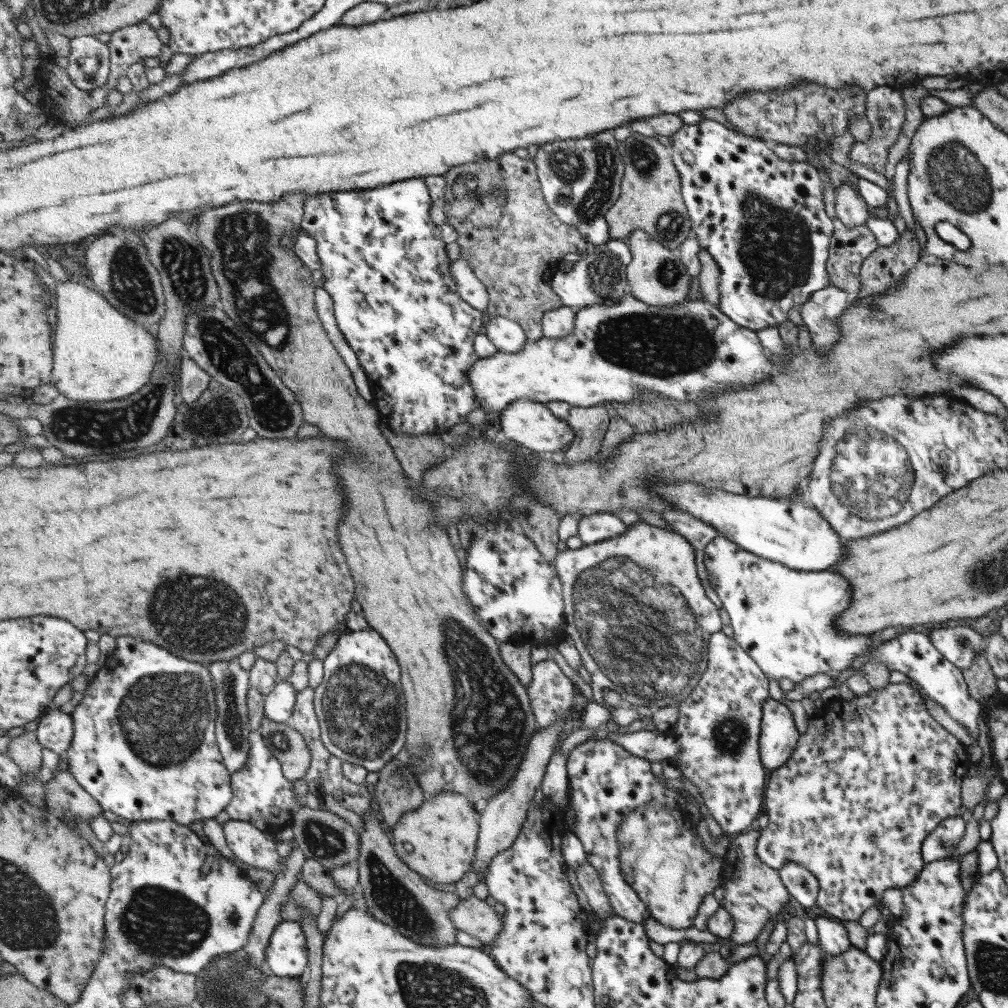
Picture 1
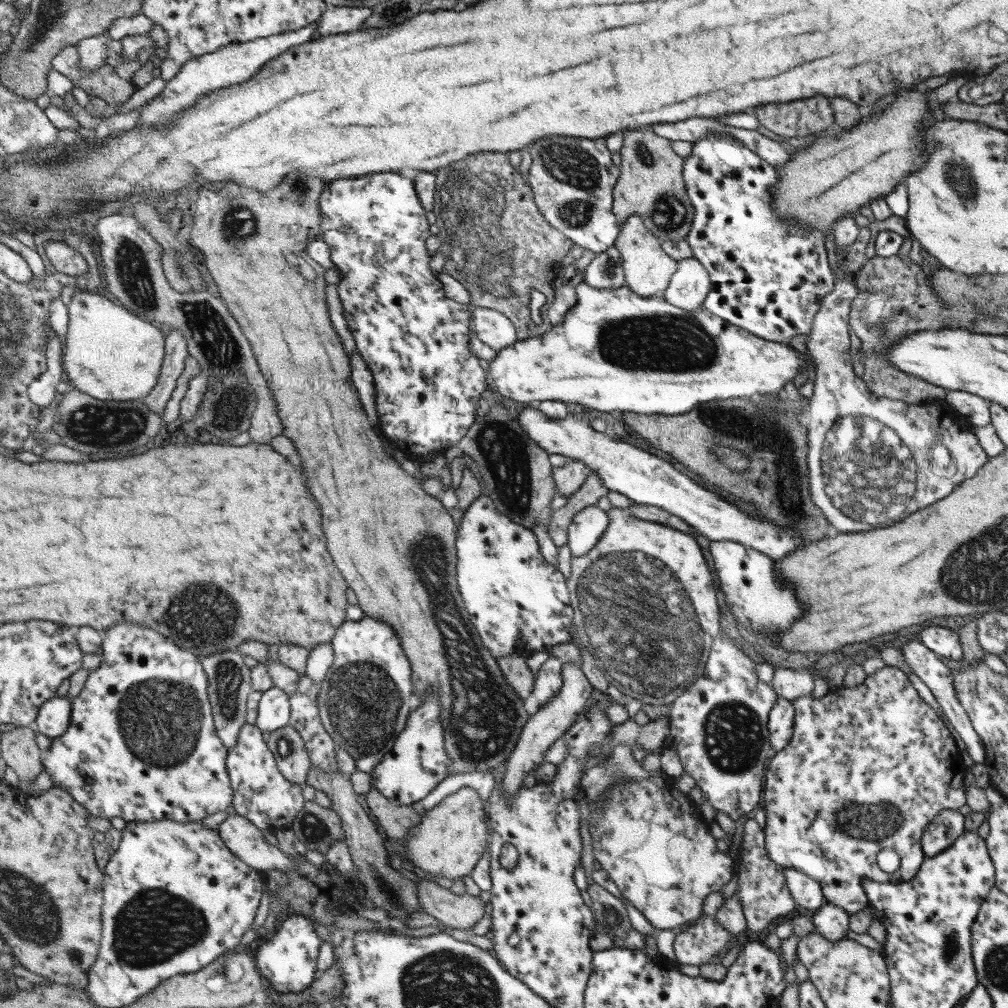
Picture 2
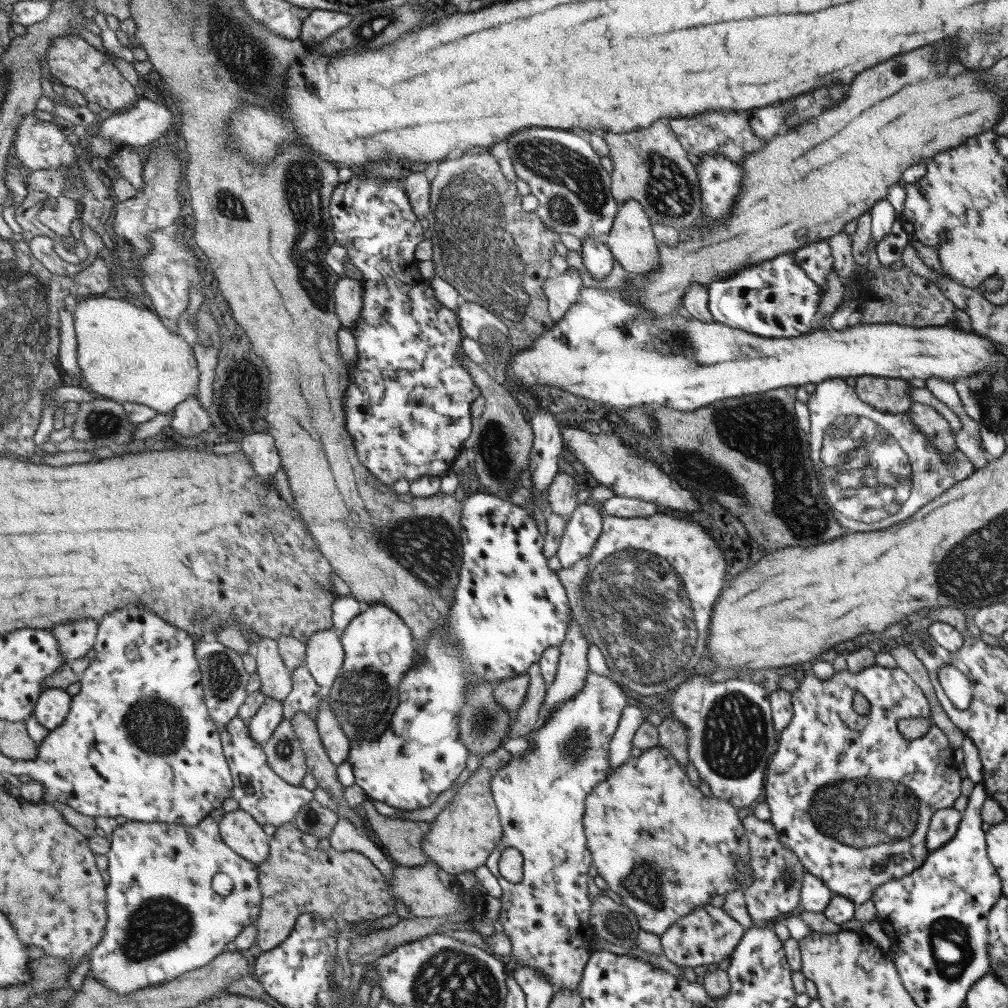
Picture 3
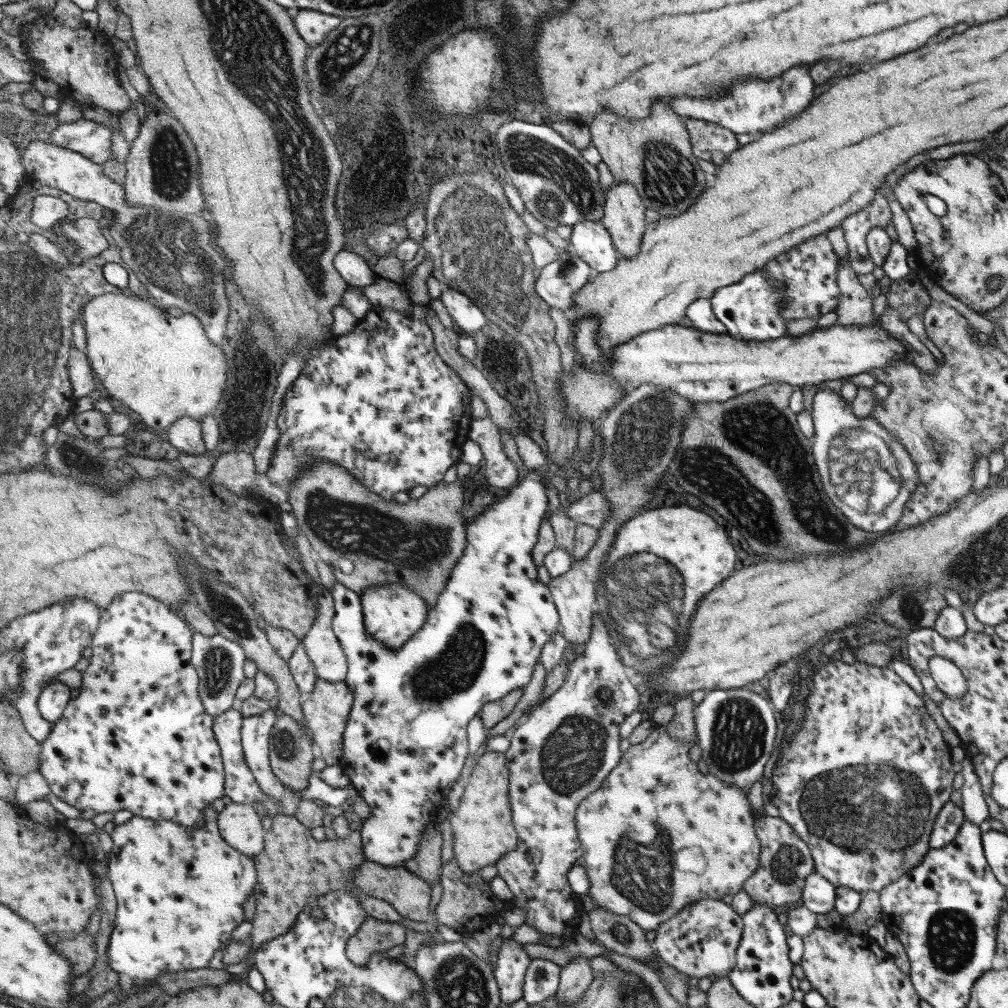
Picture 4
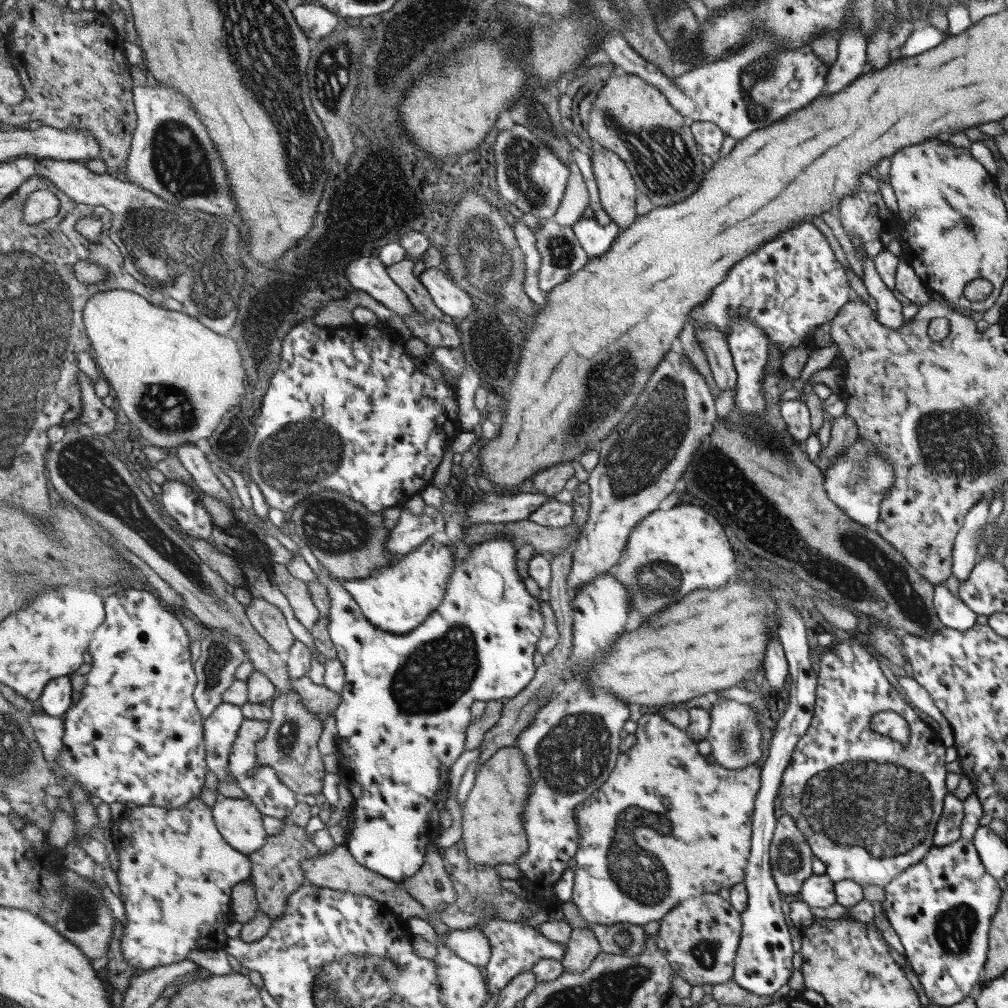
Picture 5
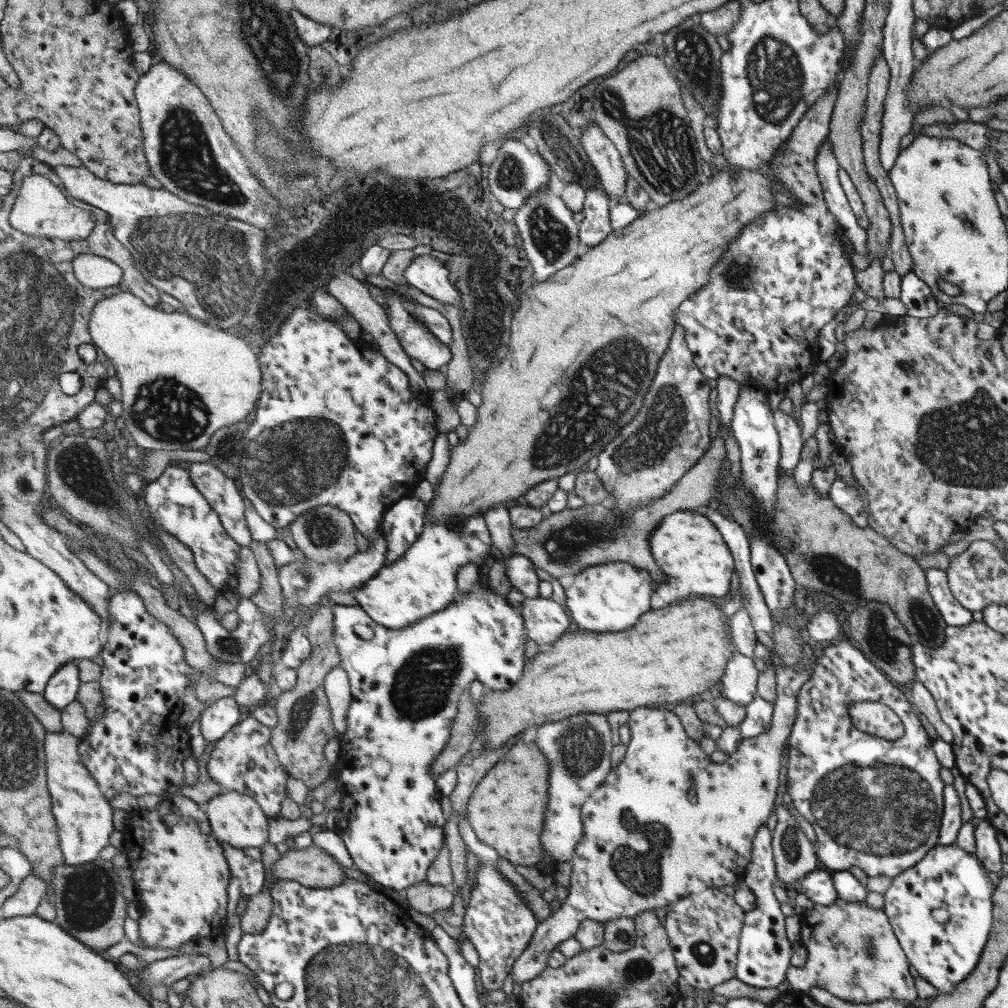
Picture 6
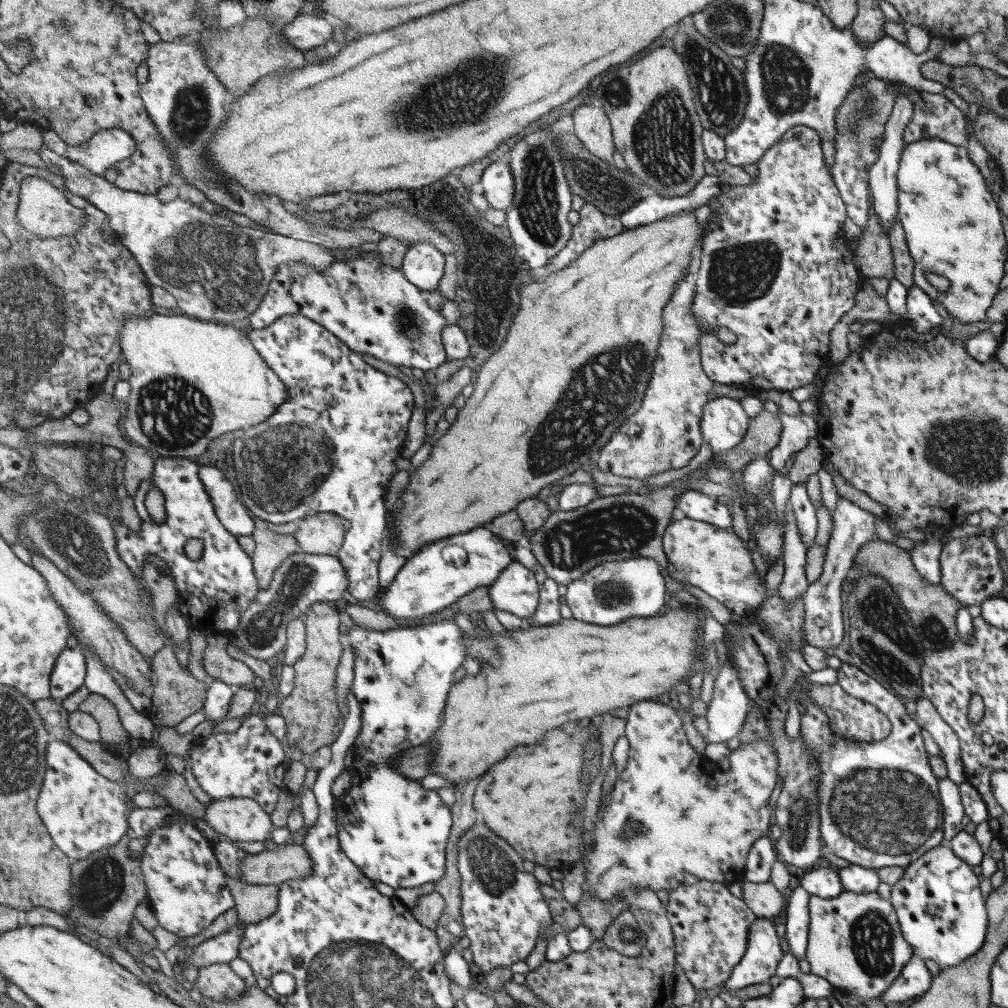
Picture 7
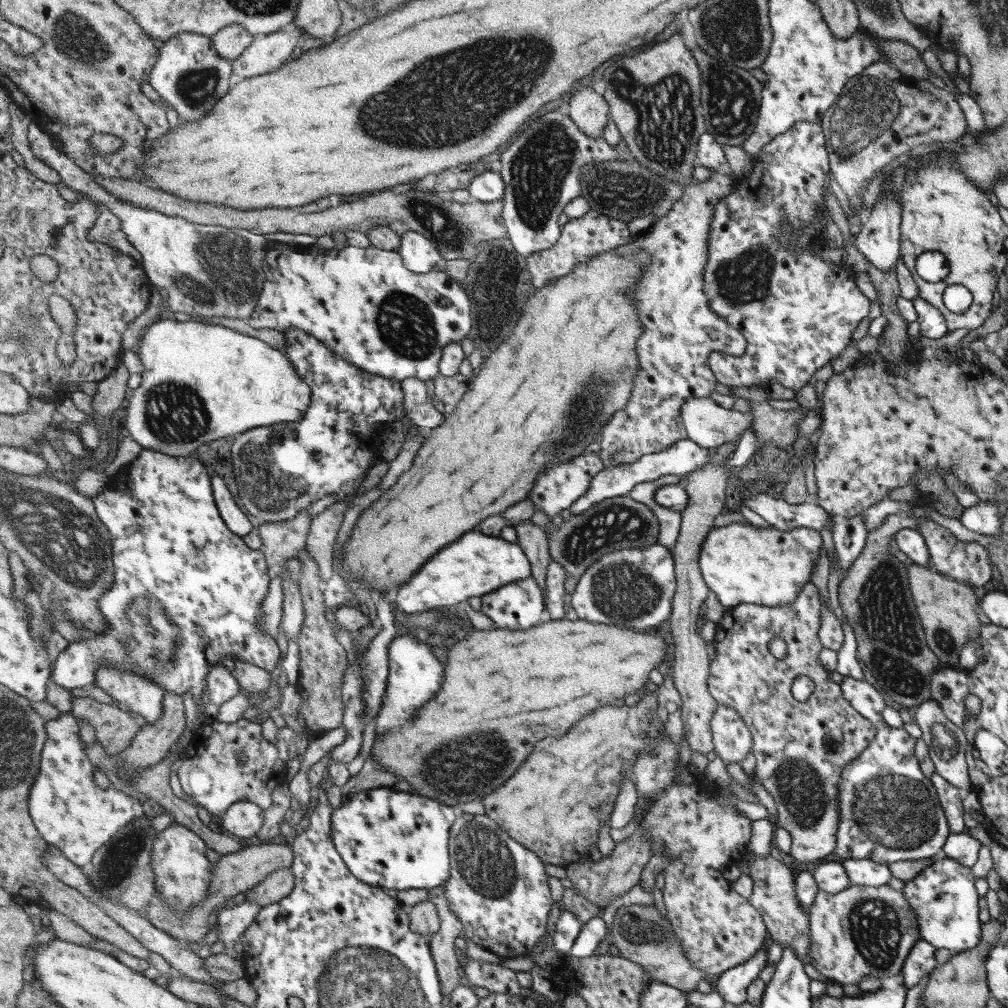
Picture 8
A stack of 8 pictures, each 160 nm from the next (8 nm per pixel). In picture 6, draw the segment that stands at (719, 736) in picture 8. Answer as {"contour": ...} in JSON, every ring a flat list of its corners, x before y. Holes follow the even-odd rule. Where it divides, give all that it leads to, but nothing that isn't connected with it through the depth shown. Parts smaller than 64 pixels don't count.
{"contour":[[763,648,753,649,754,657,741,655,735,652,733,657,725,664,723,675,719,679,717,687,721,692,715,693,737,706,745,707,756,696,757,670,753,659,763,659]]}

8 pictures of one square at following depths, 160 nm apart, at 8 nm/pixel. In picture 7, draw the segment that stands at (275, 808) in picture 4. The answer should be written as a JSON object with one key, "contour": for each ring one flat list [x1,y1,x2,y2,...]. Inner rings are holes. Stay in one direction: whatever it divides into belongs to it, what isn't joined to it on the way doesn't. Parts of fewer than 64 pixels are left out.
{"contour":[[219,679,209,680,209,693,203,709,206,720,215,721,215,723,223,722,223,718,228,718,237,688]]}

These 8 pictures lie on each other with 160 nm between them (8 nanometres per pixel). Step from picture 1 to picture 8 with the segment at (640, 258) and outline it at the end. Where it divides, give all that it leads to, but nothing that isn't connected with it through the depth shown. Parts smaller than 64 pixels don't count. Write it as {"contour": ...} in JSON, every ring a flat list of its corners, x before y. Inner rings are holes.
{"contour":[[581,88,569,101,571,118,585,130,591,138,599,138,609,124,610,103,604,95,597,94,593,88]]}

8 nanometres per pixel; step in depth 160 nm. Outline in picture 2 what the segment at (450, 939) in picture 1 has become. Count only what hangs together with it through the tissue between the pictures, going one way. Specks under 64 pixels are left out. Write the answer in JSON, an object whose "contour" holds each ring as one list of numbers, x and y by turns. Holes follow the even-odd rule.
{"contour":[[313,764,307,783,317,791,323,791,329,796,331,802,333,802,331,809,337,811,344,822,346,843,351,848,353,860,355,860,355,864,359,868,361,882,367,886,367,898,373,900,377,908,385,910,388,917,397,918,402,923,407,922,413,912,421,911,422,904,419,900,419,885,416,878,400,867,392,865,394,855,387,852,385,838,381,836,377,824,371,820,369,812,359,802,359,796,355,794,353,784,349,781,349,775,341,772,340,769,327,772]]}

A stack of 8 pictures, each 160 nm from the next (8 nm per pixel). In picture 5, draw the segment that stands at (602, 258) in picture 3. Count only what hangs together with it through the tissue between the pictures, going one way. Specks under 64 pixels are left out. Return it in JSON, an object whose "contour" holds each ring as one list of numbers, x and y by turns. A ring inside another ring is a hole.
{"contour":[[593,217,587,220,581,218,573,227,575,234,578,235,579,243,582,244,591,260,611,250,621,233,621,227,617,223,611,222,609,226,601,226]]}

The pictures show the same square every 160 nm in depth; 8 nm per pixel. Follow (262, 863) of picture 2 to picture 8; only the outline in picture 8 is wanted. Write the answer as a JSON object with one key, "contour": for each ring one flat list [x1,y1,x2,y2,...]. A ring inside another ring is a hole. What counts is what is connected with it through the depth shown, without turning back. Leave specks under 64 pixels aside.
{"contour":[[242,801,231,806,219,820,231,834,240,838,253,838,262,831,266,821,266,811,253,802]]}

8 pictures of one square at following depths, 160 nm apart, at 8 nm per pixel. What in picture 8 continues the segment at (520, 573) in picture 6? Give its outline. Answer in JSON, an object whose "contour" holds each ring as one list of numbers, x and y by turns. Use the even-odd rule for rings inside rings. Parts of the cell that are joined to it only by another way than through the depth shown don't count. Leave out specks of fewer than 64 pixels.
{"contour":[[531,575,483,595,481,611,493,620,495,629,531,629,546,619,544,593]]}

